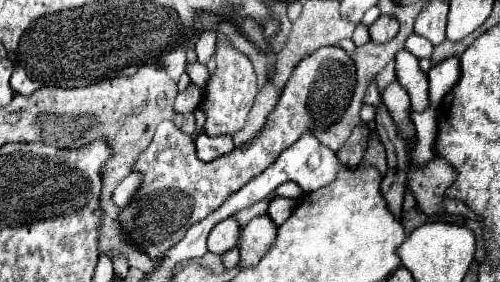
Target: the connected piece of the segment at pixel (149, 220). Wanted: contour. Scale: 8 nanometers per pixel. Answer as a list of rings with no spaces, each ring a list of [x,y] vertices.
[[[324,46],[316,50],[296,66],[264,130],[242,150],[236,148],[230,154],[208,164],[198,160],[192,136],[180,132],[170,120],[164,120],[158,126],[148,150],[140,154],[134,164],[134,170],[142,174],[142,184],[136,196],[118,216],[122,232],[150,258],[164,256],[172,244],[178,244],[182,240],[184,232],[192,224],[206,218],[212,210],[218,208],[218,204],[222,204],[222,200],[238,192],[244,184],[248,184],[272,162],[276,162],[280,152],[292,146],[304,128],[326,128],[332,124],[332,116],[338,120],[352,98],[354,84],[356,68],[352,58],[342,48]]]

